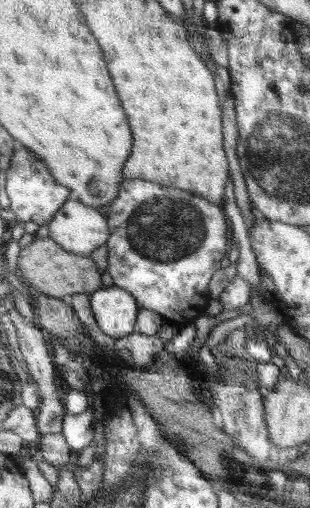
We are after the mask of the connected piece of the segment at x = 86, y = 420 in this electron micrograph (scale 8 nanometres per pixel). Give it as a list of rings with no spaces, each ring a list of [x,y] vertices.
[[[95,389],[95,393],[86,393],[89,407],[87,411],[73,415],[73,413],[64,414],[64,422],[61,434],[64,436],[66,443],[71,449],[75,449],[80,453],[85,447],[92,444],[94,439],[94,429],[91,429],[93,423],[93,400],[95,396],[99,396],[99,389]]]

